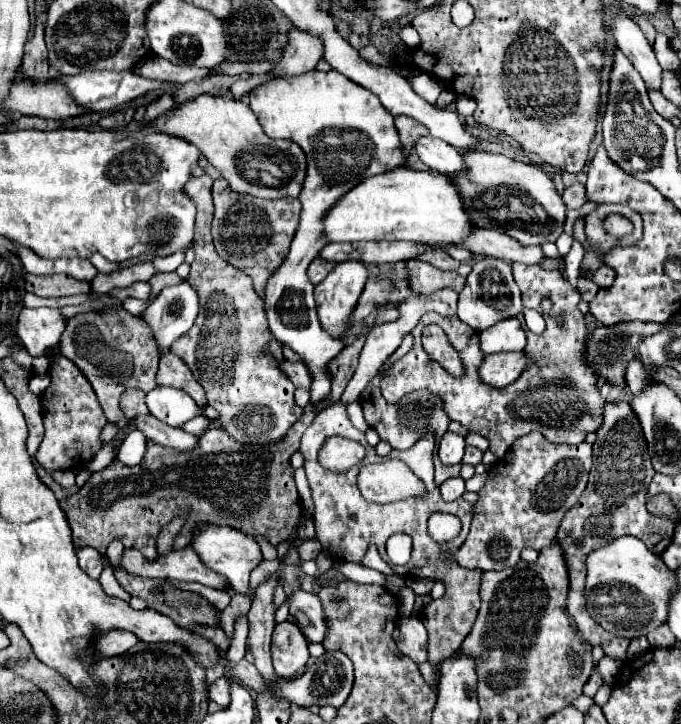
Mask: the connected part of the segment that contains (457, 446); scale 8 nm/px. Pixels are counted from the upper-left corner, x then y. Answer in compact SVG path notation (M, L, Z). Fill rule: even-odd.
M445 433L443 439L439 441L439 459L445 465L455 465L461 463L465 451L465 439L455 433Z

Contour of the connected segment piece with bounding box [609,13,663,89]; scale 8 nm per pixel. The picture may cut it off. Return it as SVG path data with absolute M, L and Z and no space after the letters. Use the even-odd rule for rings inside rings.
M613 13L611 23L609 23L609 31L613 33L617 47L629 57L633 67L641 73L643 81L649 87L659 89L663 69L657 63L653 47L649 45L649 41L645 39L645 35L637 27L637 23L631 17L627 17L625 13Z

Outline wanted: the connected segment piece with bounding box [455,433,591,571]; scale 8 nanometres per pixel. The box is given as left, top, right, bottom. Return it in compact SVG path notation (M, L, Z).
M529 433L517 439L515 445L509 449L509 453L489 469L489 479L485 487L479 491L479 501L475 503L471 531L465 543L455 553L455 561L465 569L501 571L517 565L521 549L529 547L543 551L549 545L553 545L555 533L559 529L565 511L579 501L587 485L589 469L591 469L591 445L585 441L579 445L557 445L547 441L541 433Z

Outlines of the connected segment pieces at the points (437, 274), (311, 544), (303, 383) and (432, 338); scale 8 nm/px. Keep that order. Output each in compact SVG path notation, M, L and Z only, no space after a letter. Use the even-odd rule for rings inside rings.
M419 259L405 261L405 267L409 273L407 277L409 289L417 295L429 295L429 293L437 293L443 289L453 289L461 293L465 285L465 277L459 277L457 271L441 271Z
M305 539L297 545L297 553L299 553L299 559L315 559L321 551L321 545L317 539Z
M283 361L281 363L281 371L293 381L293 385L297 389L311 389L311 373L309 373L309 369L307 369L305 363Z
M427 325L423 329L423 349L435 361L439 361L443 367L447 367L447 371L453 377L463 377L465 375L461 355L457 353L457 349L453 349L445 331L439 325Z

